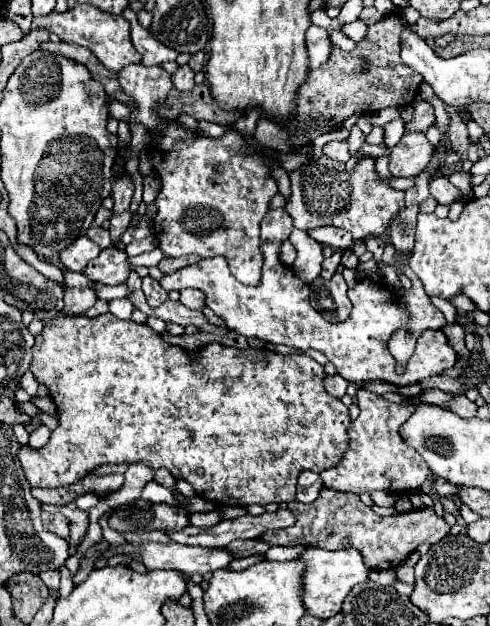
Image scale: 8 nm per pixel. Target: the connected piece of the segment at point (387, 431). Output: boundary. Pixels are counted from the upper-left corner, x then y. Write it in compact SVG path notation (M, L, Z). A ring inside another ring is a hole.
M361 388L357 392L357 404L361 408L361 414L349 428L351 446L337 466L321 472L323 484L327 488L351 494L373 490L389 490L389 492L397 490L397 494L421 490L421 484L429 474L429 466L425 464L421 454L417 454L417 450L413 450L411 446L407 446L399 436L401 424L407 422L409 416L413 414L411 412L413 402L411 400L405 400L403 404L387 402L383 396Z

